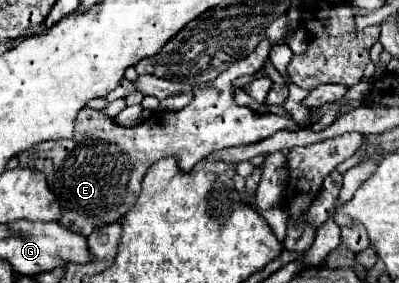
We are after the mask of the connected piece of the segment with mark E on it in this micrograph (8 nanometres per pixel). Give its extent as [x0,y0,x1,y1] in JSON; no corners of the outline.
[18,39,312,237]

